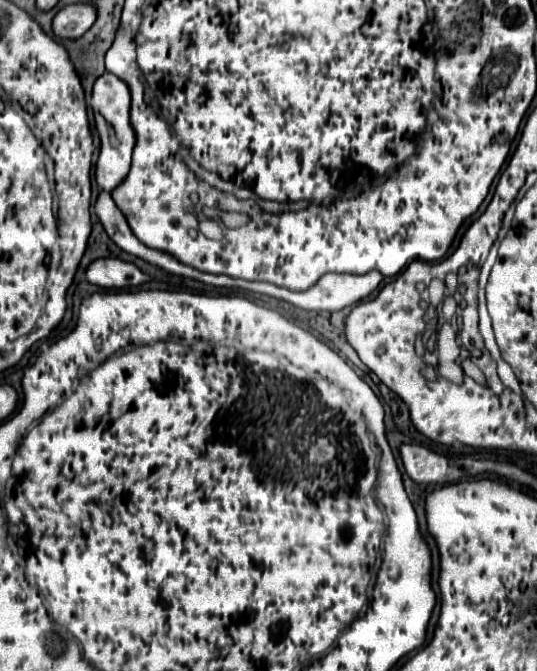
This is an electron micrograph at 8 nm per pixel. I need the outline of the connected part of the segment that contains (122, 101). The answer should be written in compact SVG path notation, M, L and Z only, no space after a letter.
M104 73L94 81L92 111L96 121L96 133L100 139L100 151L96 159L96 183L104 191L112 191L130 169L130 155L134 147L134 131L130 127L130 91L124 81L112 73Z

